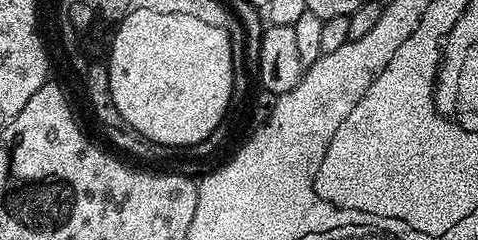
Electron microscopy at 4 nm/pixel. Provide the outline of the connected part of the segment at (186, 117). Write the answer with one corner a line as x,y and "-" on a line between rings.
128,17
125,20
125,30
117,36
117,50
111,53
111,96
115,101
115,106
119,109
119,115
125,120
126,126
131,130
134,129
141,137
146,137
149,141
154,141
157,145
184,145
190,147
199,143
201,140
207,139
215,130
223,125
225,120
225,112
231,109
230,101
232,99
232,85
235,66
235,49
221,49
221,33
205,33
205,25
189,25
189,17
181,17
181,19
153,19
153,17

